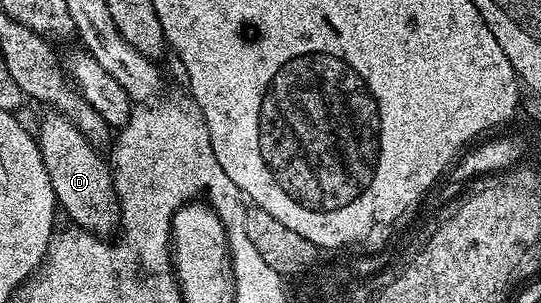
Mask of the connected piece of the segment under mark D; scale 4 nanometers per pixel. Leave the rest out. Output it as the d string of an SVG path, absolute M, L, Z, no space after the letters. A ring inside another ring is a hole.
M57 112L46 113L36 129L36 137L44 168L48 168L48 180L52 180L55 203L66 209L75 227L101 238L109 237L111 230L119 229L121 213L111 167L98 159L99 151L77 130L72 120Z

